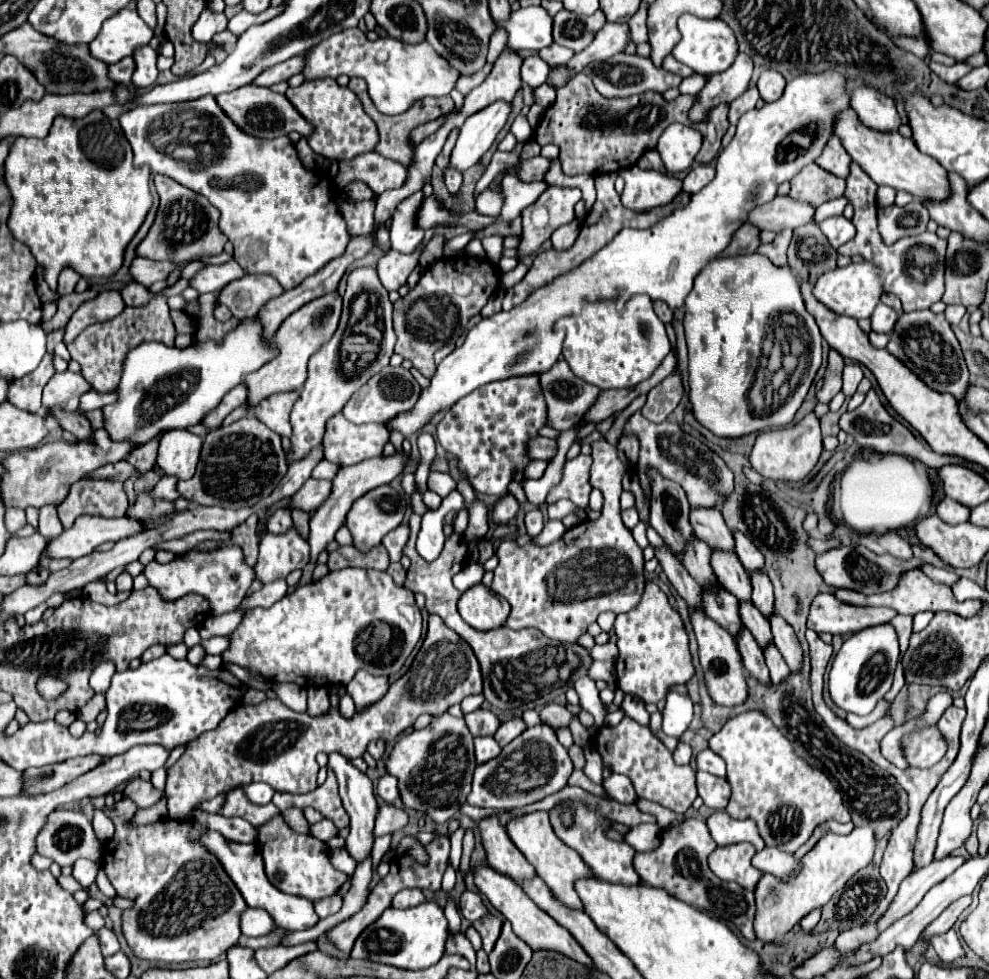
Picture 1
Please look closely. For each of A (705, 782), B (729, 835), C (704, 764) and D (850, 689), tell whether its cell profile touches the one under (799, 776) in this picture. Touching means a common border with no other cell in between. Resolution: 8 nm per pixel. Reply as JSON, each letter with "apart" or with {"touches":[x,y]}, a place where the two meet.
{"A":{"touches":[730,792]},"B":{"touches":[753,821]},"C":{"touches":[721,757]},"D":"apart"}

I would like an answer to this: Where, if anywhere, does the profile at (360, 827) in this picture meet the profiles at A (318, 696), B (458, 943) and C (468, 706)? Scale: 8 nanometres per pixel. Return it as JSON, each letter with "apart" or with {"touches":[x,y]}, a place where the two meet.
{"A":"apart","B":"apart","C":"apart"}

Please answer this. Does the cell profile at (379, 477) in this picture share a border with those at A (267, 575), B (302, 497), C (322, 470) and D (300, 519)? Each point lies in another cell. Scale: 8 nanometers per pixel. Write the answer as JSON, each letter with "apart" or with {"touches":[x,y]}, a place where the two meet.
{"A":{"touches":[309,550]},"B":{"touches":[325,498]},"C":{"touches":[336,473]},"D":{"touches":[309,526]}}

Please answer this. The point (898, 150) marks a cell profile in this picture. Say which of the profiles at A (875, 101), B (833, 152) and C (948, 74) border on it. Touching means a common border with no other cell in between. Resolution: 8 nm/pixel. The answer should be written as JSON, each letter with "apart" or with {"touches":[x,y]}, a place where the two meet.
{"A":{"touches":[868,125]},"B":{"touches":[843,147]},"C":"apart"}

